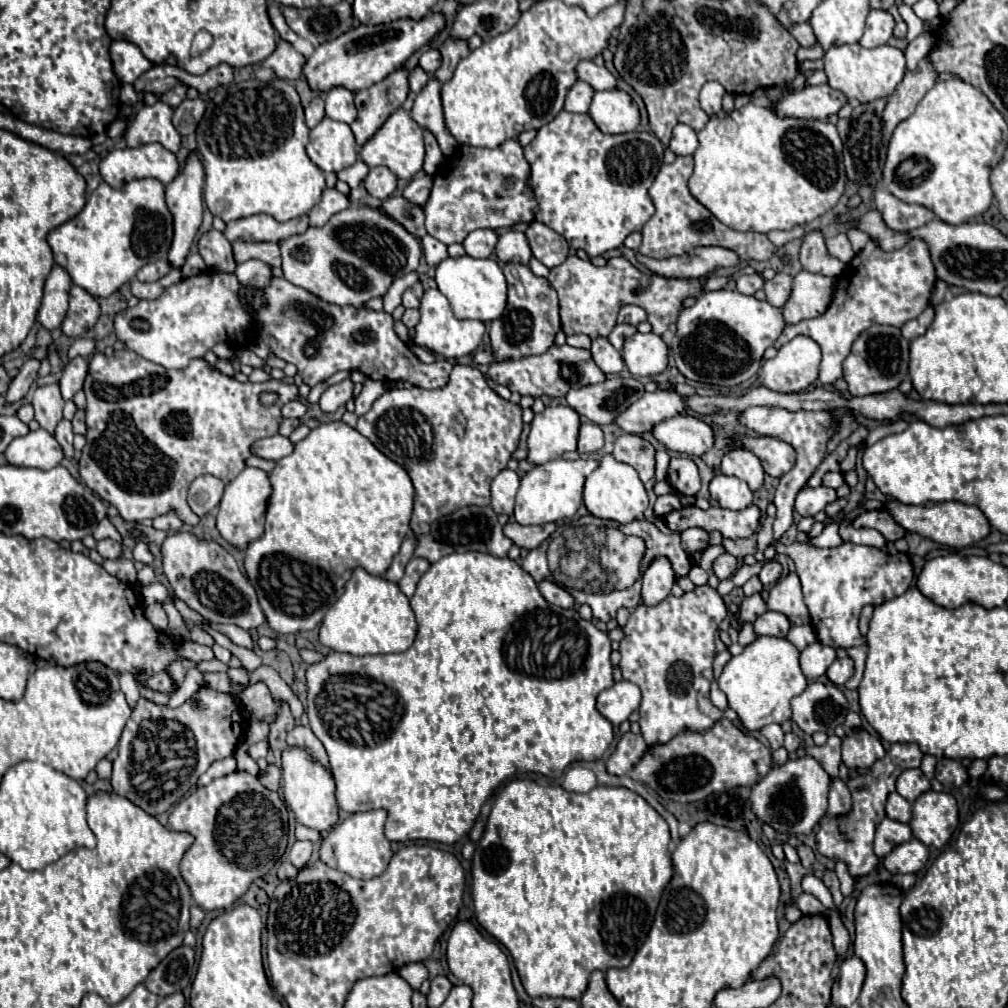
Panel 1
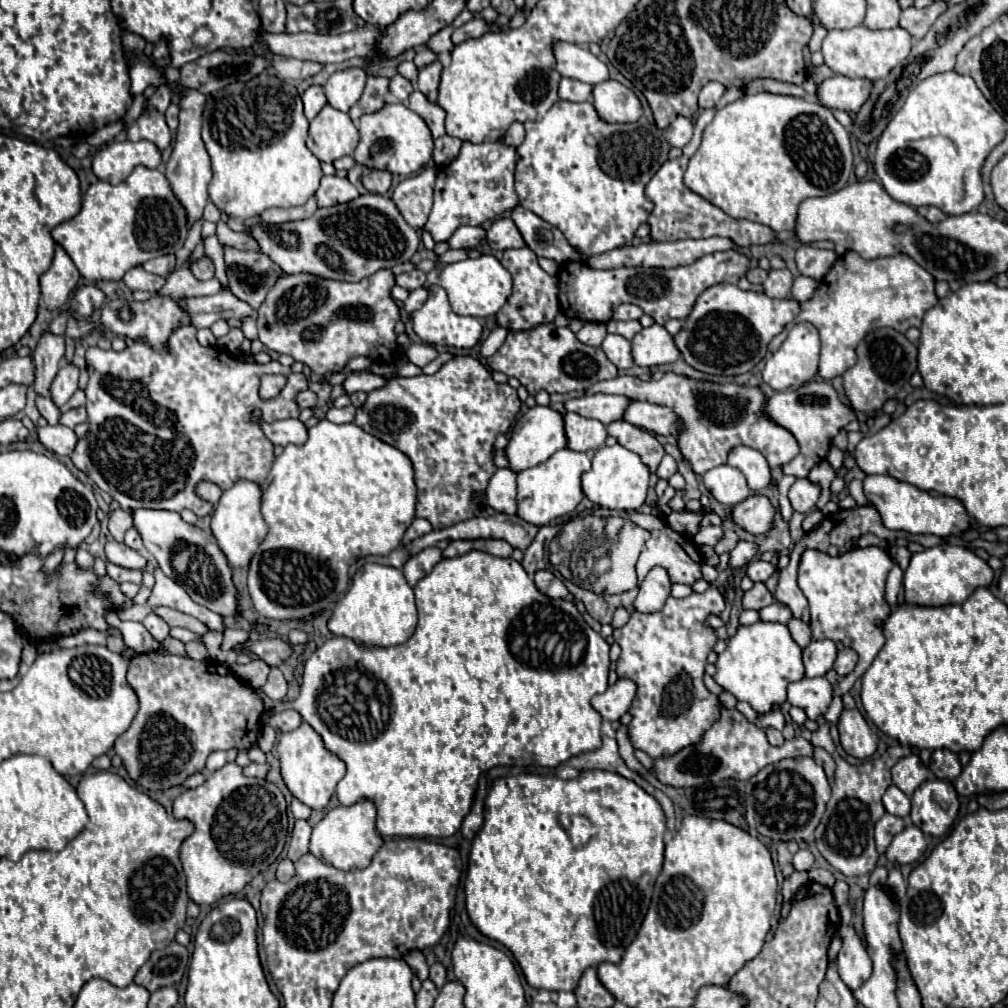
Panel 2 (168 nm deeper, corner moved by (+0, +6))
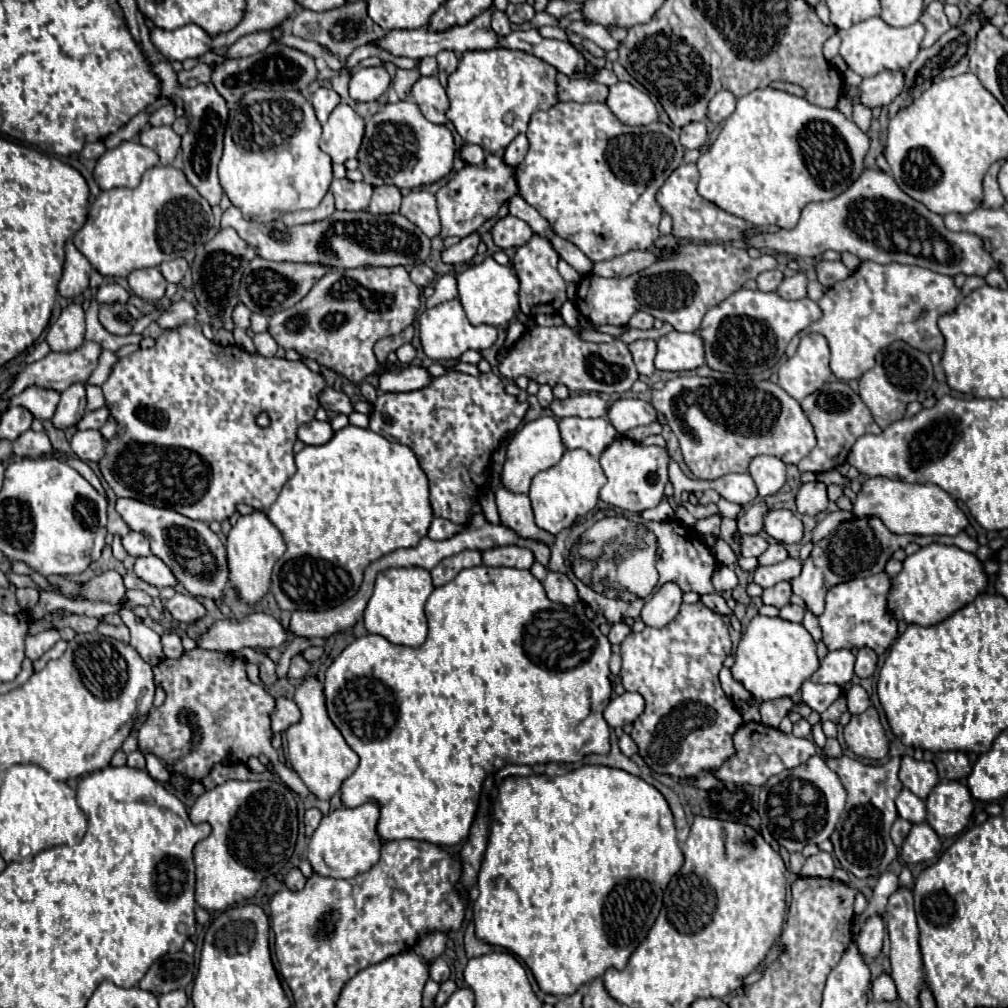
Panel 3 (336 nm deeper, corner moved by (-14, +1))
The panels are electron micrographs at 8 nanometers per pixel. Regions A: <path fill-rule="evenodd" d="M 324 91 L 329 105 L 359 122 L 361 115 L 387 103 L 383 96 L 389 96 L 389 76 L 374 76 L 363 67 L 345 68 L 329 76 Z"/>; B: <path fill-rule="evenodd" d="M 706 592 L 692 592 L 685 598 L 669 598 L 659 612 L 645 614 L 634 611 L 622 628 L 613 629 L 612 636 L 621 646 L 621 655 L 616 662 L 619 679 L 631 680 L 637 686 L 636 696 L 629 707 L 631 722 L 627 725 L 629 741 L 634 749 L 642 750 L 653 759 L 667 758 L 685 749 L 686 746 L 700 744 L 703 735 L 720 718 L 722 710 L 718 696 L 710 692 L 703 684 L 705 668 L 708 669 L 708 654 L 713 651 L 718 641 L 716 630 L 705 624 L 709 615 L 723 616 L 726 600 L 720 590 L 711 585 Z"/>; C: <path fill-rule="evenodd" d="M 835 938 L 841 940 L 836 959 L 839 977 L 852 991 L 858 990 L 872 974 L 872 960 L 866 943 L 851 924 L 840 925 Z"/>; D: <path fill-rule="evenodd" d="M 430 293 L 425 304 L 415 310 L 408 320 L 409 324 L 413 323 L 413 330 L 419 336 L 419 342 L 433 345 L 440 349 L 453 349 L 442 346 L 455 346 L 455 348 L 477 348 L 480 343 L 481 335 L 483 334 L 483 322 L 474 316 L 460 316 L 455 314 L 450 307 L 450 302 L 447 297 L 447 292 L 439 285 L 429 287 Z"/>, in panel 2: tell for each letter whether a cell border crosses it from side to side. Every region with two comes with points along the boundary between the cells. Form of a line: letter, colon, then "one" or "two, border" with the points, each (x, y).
A: two, border (369, 73), (359, 99), (348, 112)
B: one
C: one
D: one

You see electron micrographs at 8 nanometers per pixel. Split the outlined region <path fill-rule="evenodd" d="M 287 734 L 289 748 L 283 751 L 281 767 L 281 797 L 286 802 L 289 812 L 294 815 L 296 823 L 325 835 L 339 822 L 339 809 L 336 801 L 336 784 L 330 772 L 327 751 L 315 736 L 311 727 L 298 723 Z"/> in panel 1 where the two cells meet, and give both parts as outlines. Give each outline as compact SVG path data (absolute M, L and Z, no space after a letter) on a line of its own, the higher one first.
M298 723L291 732L287 734L287 744L293 748L301 748L302 751L308 752L317 763L324 766L325 769L330 769L330 763L327 751L323 747L323 744L315 736L311 727L307 724Z
M289 747L282 754L281 797L296 823L325 835L339 822L339 809L336 801L336 784L330 769L317 763L308 752L301 748Z

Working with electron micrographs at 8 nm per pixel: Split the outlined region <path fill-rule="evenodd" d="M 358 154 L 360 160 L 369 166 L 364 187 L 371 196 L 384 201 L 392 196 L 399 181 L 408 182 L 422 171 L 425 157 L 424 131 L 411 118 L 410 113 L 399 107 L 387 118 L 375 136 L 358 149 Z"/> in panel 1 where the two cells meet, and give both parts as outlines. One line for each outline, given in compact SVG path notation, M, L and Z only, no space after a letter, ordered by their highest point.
M399 107L387 118L375 136L358 149L358 154L369 169L375 166L387 166L400 181L408 182L422 171L425 157L424 131L411 118L410 113Z
M375 166L369 169L363 184L371 196L384 201L392 196L399 181L387 166Z

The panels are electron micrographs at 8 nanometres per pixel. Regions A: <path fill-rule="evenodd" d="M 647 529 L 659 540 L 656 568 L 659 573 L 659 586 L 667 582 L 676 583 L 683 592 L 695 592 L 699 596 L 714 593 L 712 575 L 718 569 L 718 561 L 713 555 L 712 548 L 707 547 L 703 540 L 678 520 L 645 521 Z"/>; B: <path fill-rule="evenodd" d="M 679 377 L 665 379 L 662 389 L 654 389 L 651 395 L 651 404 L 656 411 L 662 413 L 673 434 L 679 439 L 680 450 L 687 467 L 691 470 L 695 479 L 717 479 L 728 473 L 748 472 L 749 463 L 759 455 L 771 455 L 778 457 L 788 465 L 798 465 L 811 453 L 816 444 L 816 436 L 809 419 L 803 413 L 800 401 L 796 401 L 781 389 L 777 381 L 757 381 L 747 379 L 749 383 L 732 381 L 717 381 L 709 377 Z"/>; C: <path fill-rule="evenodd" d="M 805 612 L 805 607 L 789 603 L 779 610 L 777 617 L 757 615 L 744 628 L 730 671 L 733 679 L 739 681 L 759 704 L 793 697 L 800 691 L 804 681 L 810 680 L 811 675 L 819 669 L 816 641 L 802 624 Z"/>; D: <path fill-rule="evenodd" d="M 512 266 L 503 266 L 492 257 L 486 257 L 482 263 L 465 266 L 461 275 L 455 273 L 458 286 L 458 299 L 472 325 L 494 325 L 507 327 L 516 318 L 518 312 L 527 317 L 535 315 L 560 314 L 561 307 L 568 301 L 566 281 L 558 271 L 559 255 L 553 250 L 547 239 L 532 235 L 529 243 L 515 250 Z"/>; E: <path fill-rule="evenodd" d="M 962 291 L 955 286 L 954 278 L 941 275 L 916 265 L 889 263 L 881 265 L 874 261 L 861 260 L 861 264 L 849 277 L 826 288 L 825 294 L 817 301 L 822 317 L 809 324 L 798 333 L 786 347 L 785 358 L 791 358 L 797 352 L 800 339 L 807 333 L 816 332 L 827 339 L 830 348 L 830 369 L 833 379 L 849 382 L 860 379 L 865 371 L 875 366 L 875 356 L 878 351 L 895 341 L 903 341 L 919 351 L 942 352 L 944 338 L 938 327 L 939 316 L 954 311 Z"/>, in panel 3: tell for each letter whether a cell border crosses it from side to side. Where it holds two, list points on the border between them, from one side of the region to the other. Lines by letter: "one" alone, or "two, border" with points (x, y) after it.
A: one
B: one
C: two, border (778, 616), (790, 620), (801, 623)
D: two, border (514, 271), (519, 283), (518, 303), (520, 310)
E: one

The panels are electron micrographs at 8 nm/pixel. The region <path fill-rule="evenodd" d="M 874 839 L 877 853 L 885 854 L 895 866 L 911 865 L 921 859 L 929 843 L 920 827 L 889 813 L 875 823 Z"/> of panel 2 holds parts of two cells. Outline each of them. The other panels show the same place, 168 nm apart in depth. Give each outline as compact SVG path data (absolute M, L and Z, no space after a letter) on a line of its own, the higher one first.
M885 813L881 819L875 823L874 839L876 842L876 850L879 855L887 851L887 847L891 842L894 834L901 832L905 828L907 820L893 816L893 814Z
M907 821L905 828L893 835L884 854L895 866L911 865L922 858L928 843L928 836L924 835L920 827Z

